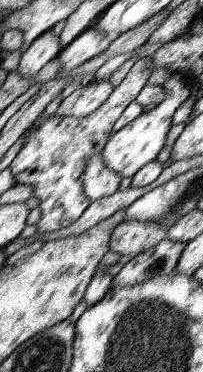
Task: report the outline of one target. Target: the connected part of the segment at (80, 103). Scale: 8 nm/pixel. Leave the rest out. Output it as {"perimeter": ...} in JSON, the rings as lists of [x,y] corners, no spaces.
{"perimeter":[[[110,81],[91,82],[86,87],[77,86],[76,91],[72,95],[68,95],[64,99],[64,103],[60,103],[56,115],[76,118],[88,117],[100,109],[100,105],[104,105],[114,89]]]}

